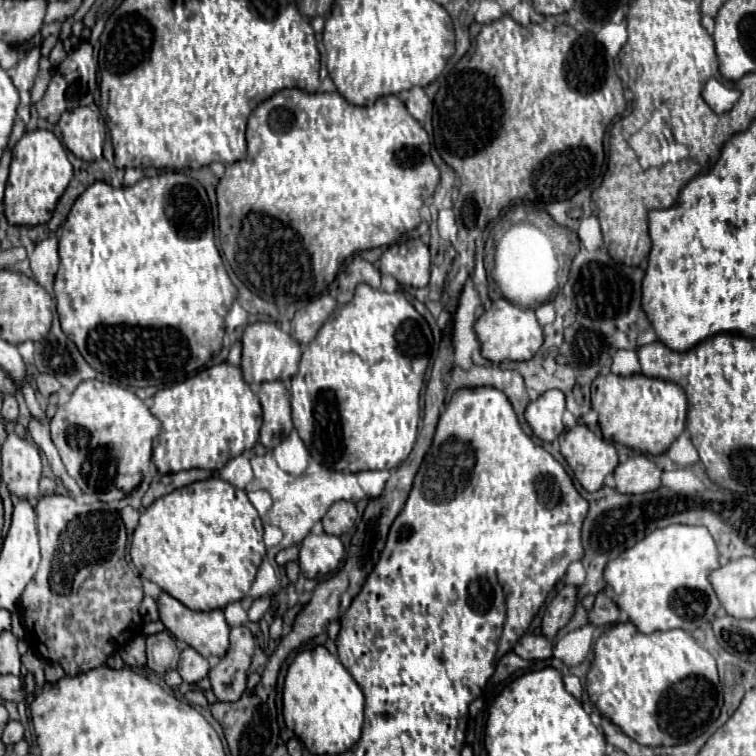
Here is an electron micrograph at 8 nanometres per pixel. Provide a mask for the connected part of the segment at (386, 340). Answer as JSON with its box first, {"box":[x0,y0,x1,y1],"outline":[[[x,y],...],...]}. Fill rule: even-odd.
{"box":[289,283,431,473],"outline":[[[361,283],[351,303],[337,305],[319,335],[307,345],[289,391],[294,428],[319,465],[357,473],[365,469],[393,469],[405,461],[413,449],[421,417],[419,395],[431,355],[429,341],[431,329],[427,321],[405,299],[403,292],[385,293]]]}

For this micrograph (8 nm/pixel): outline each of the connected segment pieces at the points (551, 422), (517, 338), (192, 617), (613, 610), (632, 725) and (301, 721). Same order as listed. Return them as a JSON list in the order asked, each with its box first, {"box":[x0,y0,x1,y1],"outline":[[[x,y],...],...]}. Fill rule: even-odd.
[{"box":[525,391,565,443],"outline":[[[547,391],[537,401],[527,405],[525,419],[531,425],[535,437],[551,443],[565,431],[563,413],[565,413],[565,395],[561,391]]]},{"box":[475,299,543,363],"outline":[[[507,299],[493,301],[493,307],[477,319],[475,333],[477,333],[477,339],[481,343],[483,357],[493,361],[493,363],[529,361],[535,357],[535,353],[543,345],[543,327],[539,325],[535,311],[527,309],[527,307],[517,307],[515,303],[511,303]]]},{"box":[159,593,231,657],"outline":[[[163,593],[159,597],[159,615],[161,615],[161,621],[163,625],[181,641],[185,641],[187,645],[191,645],[195,651],[199,651],[203,657],[223,657],[227,653],[227,647],[229,647],[229,631],[231,627],[227,625],[225,621],[225,615],[221,609],[215,609],[215,611],[205,611],[205,613],[197,613],[197,611],[191,611],[187,609],[181,601],[173,599],[171,595]]]},{"box":[589,593,619,627],"outline":[[[603,593],[595,595],[595,605],[589,611],[589,623],[593,627],[601,627],[601,625],[611,625],[619,619],[619,609],[615,605],[613,599],[609,599]]]},{"box":[585,621,721,745],"outline":[[[631,621],[611,625],[595,641],[595,659],[585,681],[591,703],[625,735],[635,739],[639,745],[679,745],[699,737],[709,723],[719,701],[721,683],[717,677],[717,665],[713,655],[701,647],[687,631],[669,629],[643,635]]]},{"box":[283,645,363,755],"outline":[[[323,645],[297,653],[283,683],[285,725],[315,755],[343,753],[357,743],[363,727],[363,693],[339,657]]]}]

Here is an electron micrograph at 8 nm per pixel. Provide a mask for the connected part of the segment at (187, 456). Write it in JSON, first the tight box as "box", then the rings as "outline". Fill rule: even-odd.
{"box":[151,361,259,473],"outline":[[[225,361],[199,371],[183,383],[157,391],[151,413],[161,421],[161,435],[153,446],[153,461],[161,473],[177,473],[195,467],[219,471],[231,457],[253,448],[259,439],[259,397],[243,379],[241,369]]]}

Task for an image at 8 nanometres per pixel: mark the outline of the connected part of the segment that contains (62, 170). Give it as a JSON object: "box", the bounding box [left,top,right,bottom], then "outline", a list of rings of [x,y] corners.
{"box":[5,129,73,225],"outline":[[[45,129],[25,133],[15,149],[5,187],[5,217],[11,225],[39,225],[51,219],[51,213],[73,179],[73,165],[67,159],[63,143]]]}

